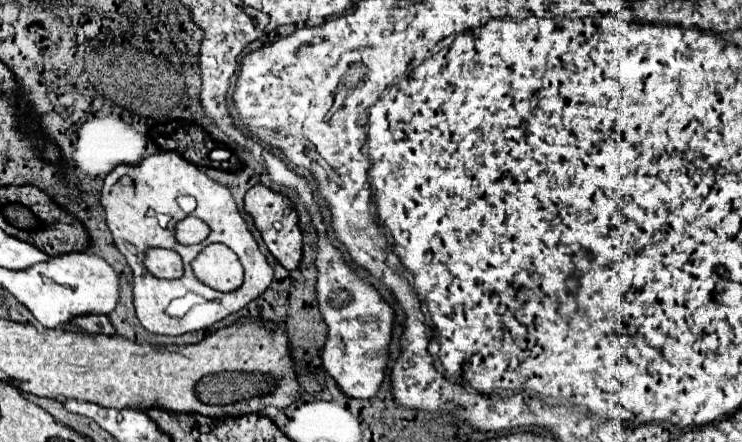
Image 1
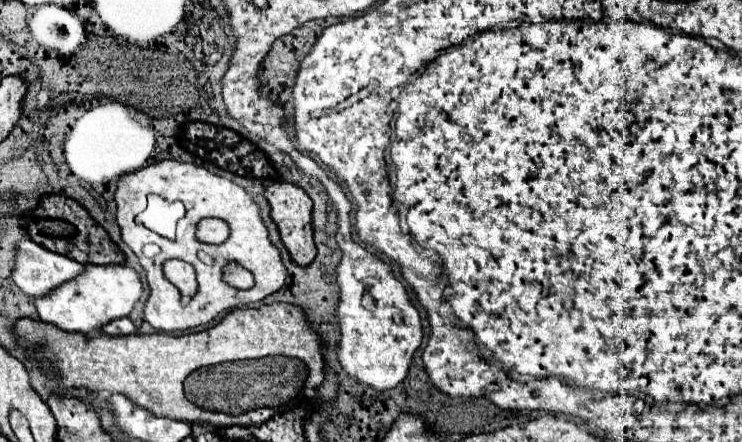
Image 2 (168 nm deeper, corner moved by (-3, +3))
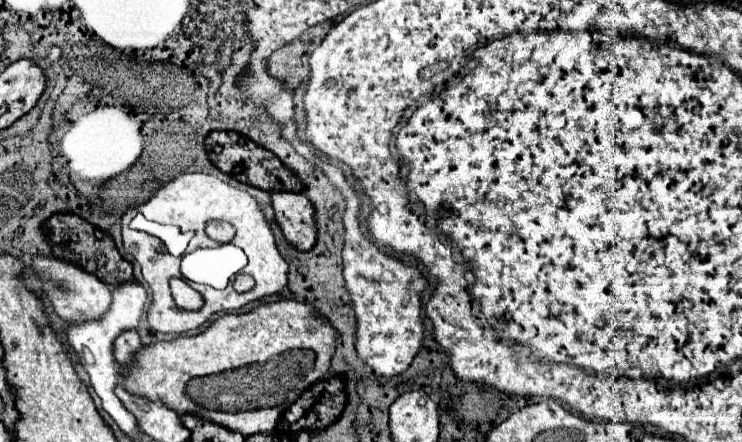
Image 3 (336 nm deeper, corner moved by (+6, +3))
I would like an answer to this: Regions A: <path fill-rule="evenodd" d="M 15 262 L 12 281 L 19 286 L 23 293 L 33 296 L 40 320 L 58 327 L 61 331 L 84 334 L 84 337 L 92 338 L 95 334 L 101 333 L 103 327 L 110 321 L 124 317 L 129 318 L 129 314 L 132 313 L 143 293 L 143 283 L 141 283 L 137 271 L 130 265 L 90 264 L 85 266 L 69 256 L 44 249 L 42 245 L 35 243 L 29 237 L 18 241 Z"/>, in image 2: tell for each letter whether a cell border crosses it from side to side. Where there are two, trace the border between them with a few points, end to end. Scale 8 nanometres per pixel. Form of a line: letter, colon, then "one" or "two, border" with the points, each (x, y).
A: two, border (86, 266), (77, 276), (63, 282), (44, 296), (36, 296), (34, 298)

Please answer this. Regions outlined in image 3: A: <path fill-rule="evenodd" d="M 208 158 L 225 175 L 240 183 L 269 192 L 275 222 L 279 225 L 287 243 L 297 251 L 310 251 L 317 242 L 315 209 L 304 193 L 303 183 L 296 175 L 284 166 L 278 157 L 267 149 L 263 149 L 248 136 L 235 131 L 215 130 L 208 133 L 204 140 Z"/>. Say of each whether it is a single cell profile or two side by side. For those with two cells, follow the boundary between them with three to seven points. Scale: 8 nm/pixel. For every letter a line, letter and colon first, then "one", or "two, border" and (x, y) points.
A: two, border (269, 192), (274, 190), (301, 192)

